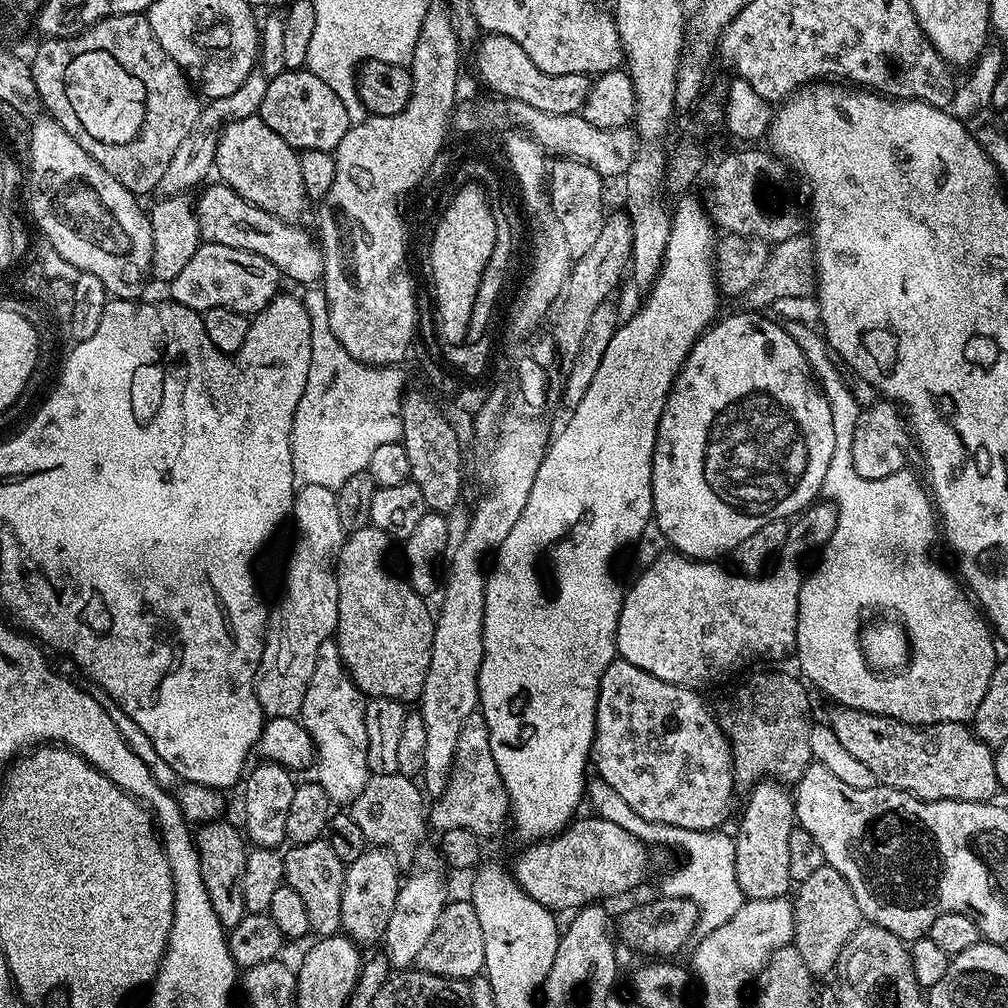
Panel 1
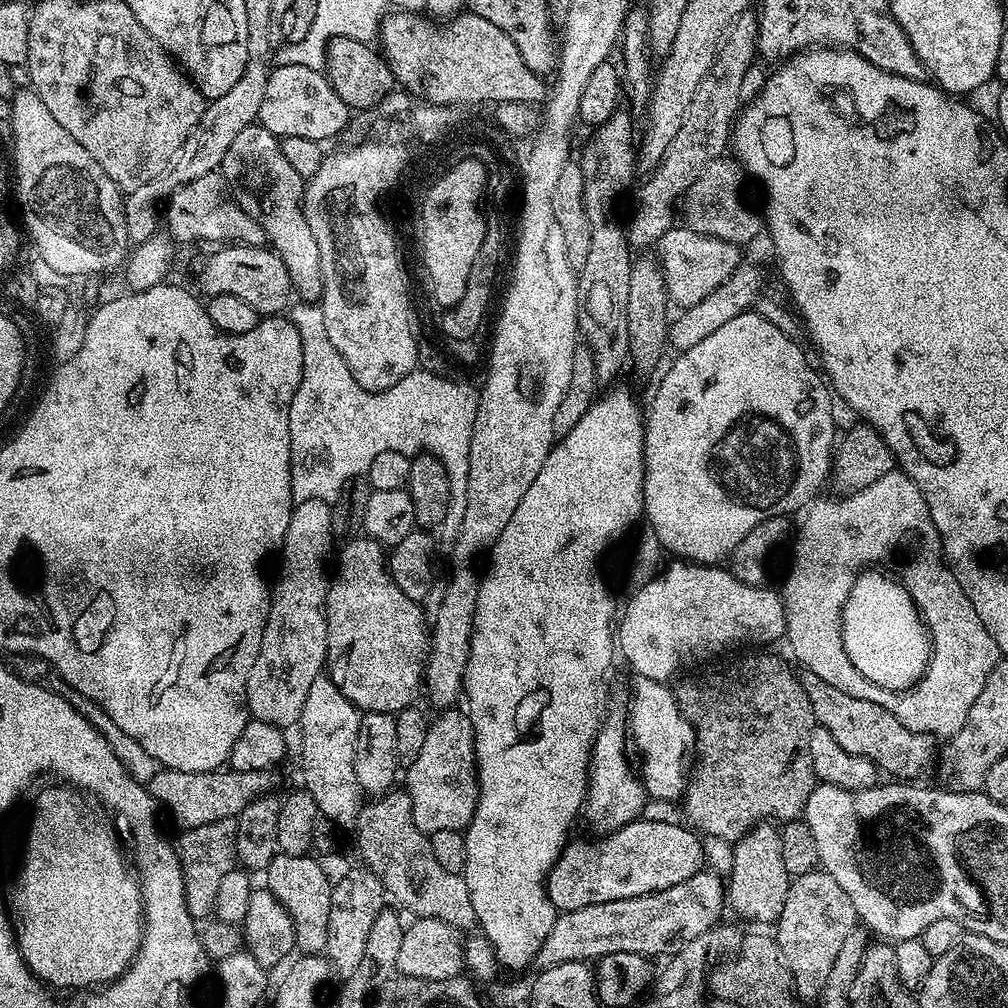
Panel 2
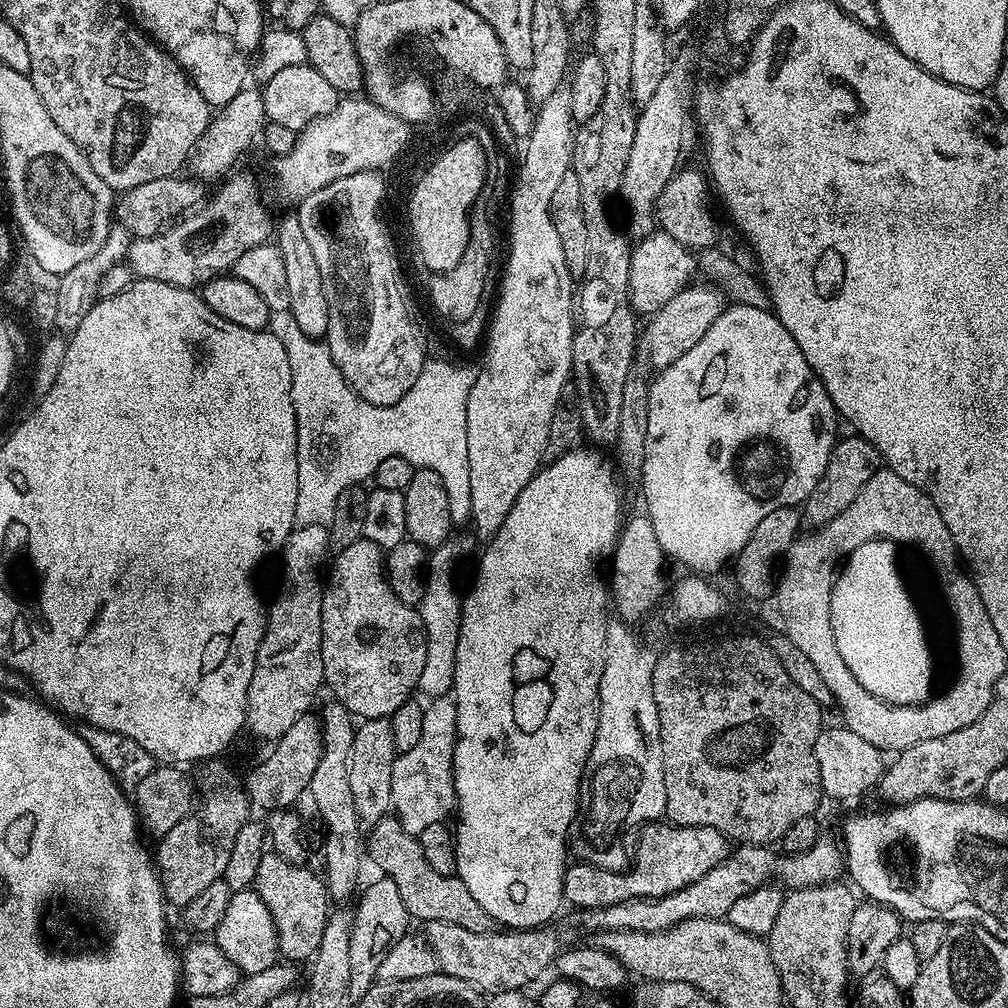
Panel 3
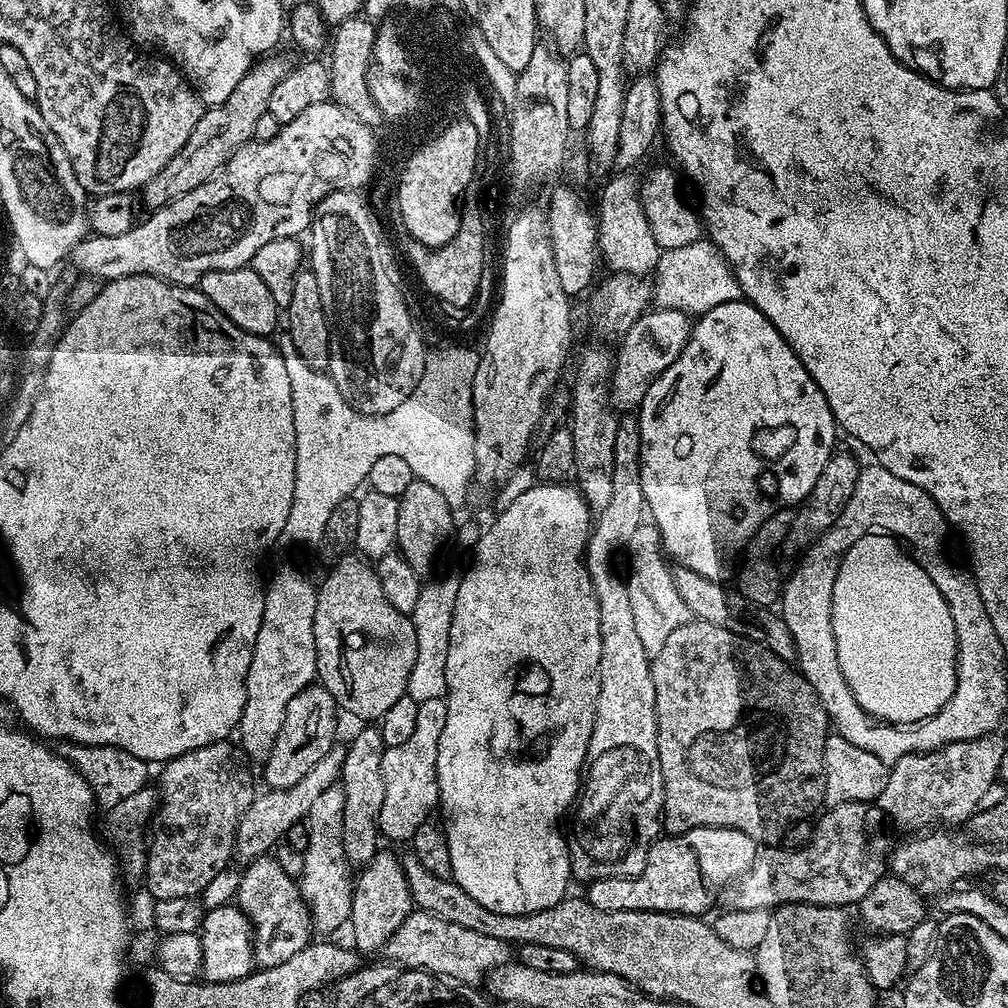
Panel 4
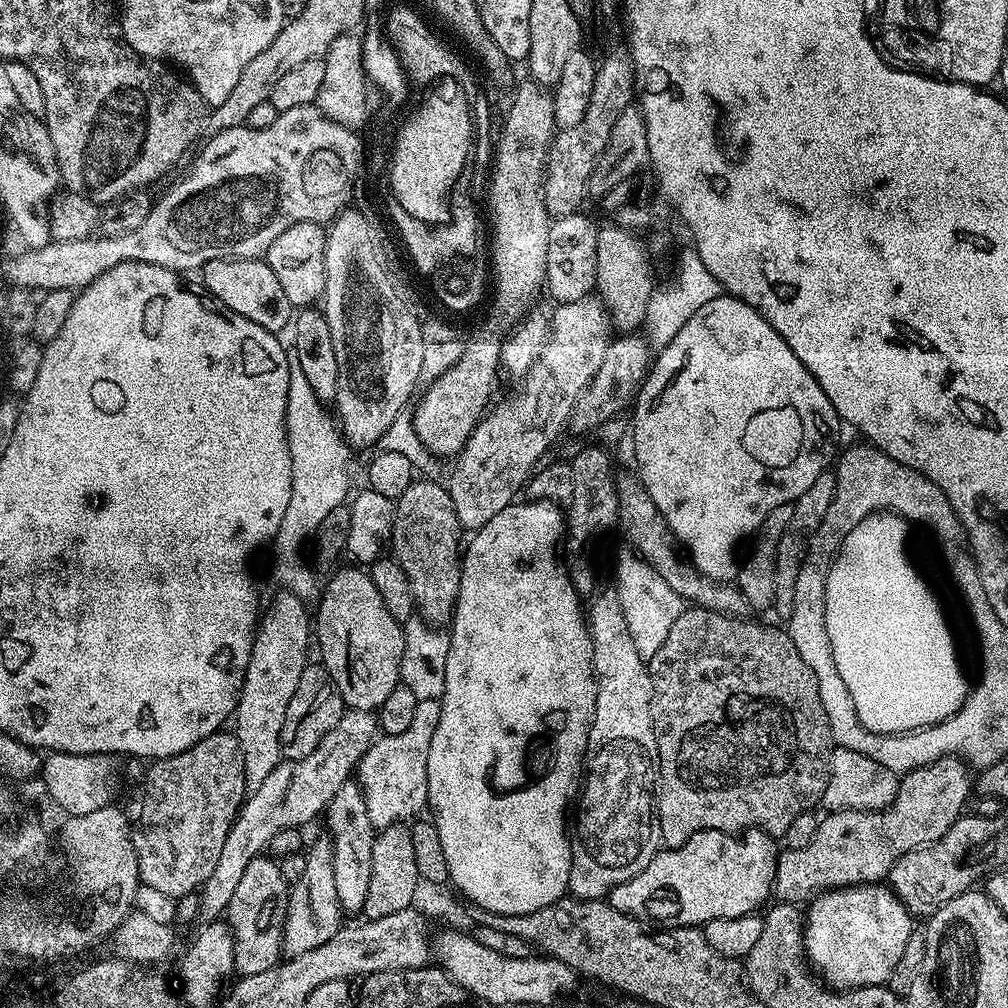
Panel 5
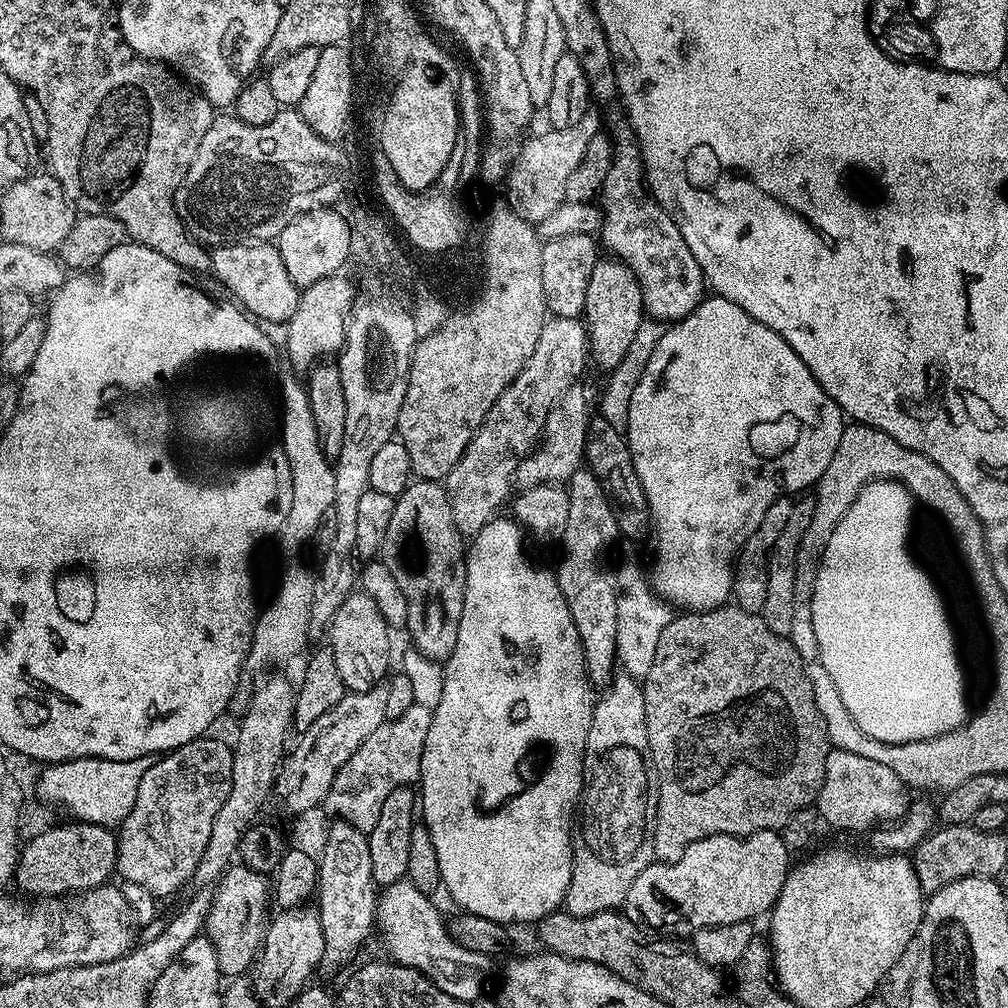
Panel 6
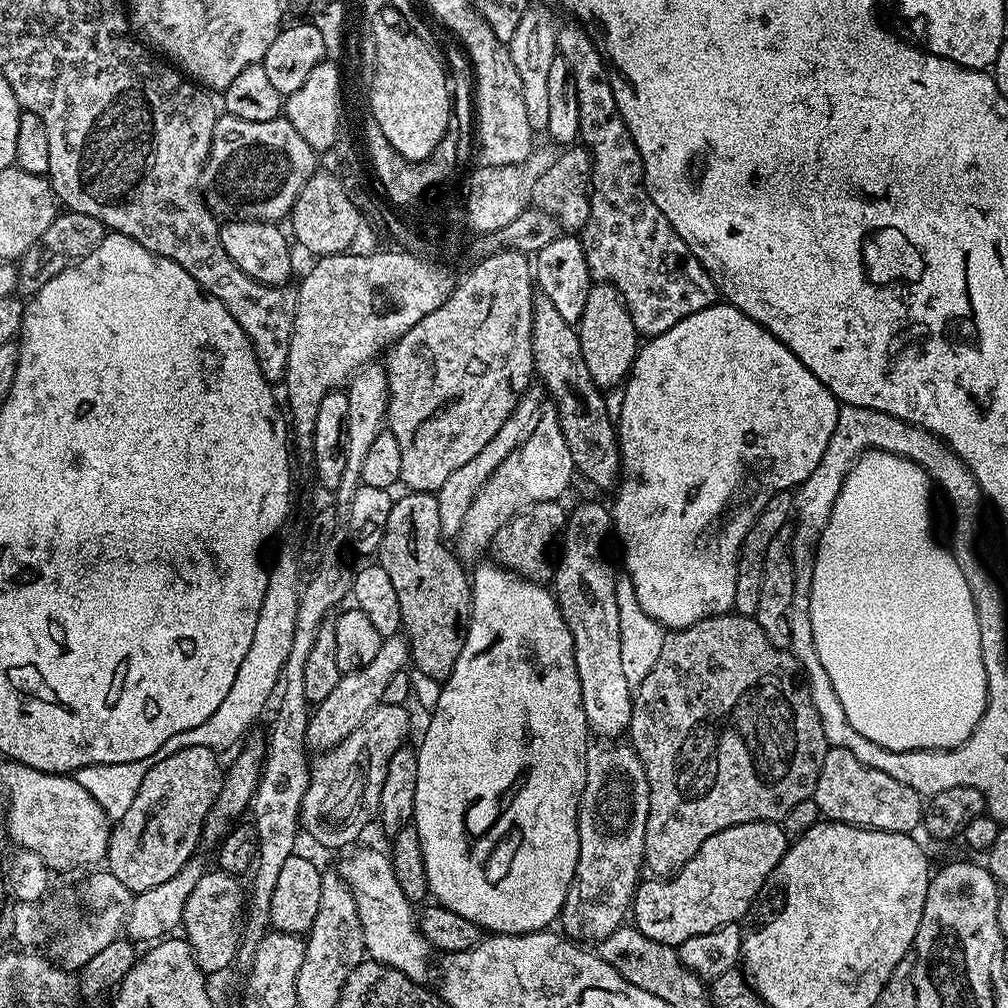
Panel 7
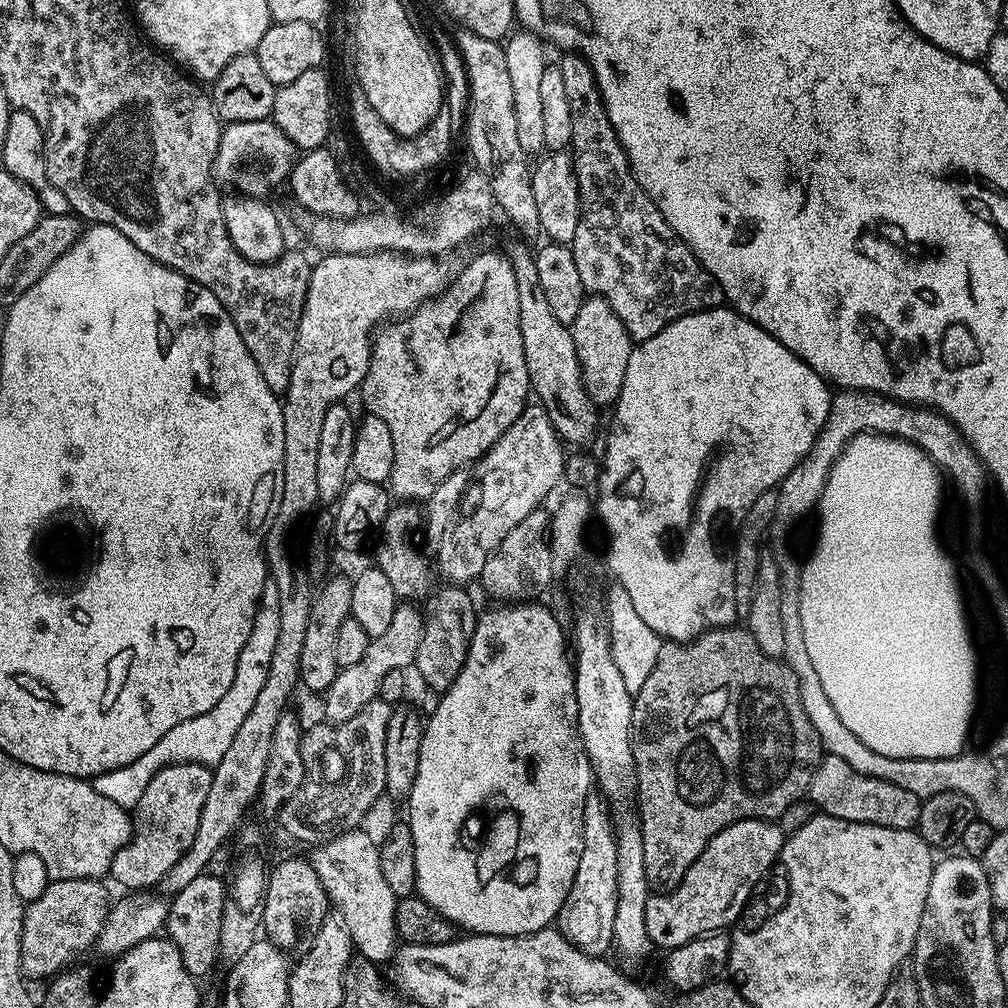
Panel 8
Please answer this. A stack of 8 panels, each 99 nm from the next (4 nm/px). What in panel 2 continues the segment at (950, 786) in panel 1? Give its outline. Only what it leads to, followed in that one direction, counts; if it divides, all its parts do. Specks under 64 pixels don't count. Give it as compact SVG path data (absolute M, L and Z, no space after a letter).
M807 670L799 673L802 690L806 690L806 698L810 698L810 710L814 710L814 718L819 727L830 730L830 735L838 742L838 746L850 750L850 754L858 754L862 758L870 758L881 773L889 772L889 777L900 782L912 782L938 760L937 737L925 732L911 732L890 710L878 706L874 702L866 702L866 698L850 698L843 690L830 686L830 682L822 682L818 674Z

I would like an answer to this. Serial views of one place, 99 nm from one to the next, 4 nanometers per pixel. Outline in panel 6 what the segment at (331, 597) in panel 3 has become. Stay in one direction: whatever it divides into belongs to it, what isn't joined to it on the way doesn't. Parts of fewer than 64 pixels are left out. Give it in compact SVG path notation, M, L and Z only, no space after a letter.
M353 590L342 606L338 606L338 612L326 629L327 636L327 647L332 649L338 674L348 692L368 692L389 675L394 636L386 626L386 618L382 618L378 606L374 606L374 600L365 592Z

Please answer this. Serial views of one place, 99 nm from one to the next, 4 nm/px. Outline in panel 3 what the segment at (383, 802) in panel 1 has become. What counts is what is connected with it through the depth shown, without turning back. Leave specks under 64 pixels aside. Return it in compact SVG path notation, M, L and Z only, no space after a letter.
M389 814L377 824L371 825L369 832L372 833L369 836L367 833L366 836L367 859L369 856L384 871L381 873L387 879L392 880L394 886L398 886L398 894L402 894L402 902L406 902L406 910L413 921L450 922L454 926L462 926L462 930L474 930L474 934L486 934L490 931L490 921L486 910L482 910L482 906L478 906L474 894L470 894L470 890L466 890L466 882L462 882L457 875L438 874L438 870L431 868L430 862L426 862L426 857L422 855L419 839L411 836L406 830L402 830L402 826L395 815Z

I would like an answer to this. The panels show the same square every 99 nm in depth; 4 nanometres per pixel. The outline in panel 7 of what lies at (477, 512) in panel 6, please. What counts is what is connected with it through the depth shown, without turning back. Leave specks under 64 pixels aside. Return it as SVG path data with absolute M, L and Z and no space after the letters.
M529 386L520 395L520 400L514 406L510 418L506 418L506 422L502 422L502 430L498 430L498 434L494 434L494 438L490 438L490 442L486 442L486 446L482 446L482 450L478 450L478 454L474 454L474 458L470 458L470 462L466 462L466 466L454 470L454 474L450 474L450 478L446 478L446 482L442 482L439 492L435 495L438 498L438 514L442 517L442 530L445 537L455 537L466 518L467 511L470 510L476 496L483 491L484 484L492 477L497 466L502 464L504 459L516 450L526 438L530 438L530 434L534 434L534 426L538 426L540 410L545 407L545 404L546 393L543 387Z

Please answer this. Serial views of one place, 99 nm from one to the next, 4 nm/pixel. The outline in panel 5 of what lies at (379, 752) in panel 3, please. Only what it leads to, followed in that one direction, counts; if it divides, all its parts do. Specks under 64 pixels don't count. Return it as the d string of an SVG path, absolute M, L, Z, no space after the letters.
M359 783L344 784L338 794L329 802L327 833L332 841L332 861L334 862L334 886L338 890L338 902L345 913L363 913L366 902L366 890L370 890L370 858L374 854L374 838L377 829L366 814L366 798Z

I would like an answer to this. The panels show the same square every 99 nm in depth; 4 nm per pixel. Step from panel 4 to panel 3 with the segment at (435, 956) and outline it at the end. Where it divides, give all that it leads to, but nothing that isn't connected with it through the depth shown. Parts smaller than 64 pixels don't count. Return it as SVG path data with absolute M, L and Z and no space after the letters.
M427 922L426 930L426 939L434 950L439 971L469 983L481 994L527 989L531 980L553 967L558 951L552 926L474 934L474 930L462 930L462 926L450 922Z

